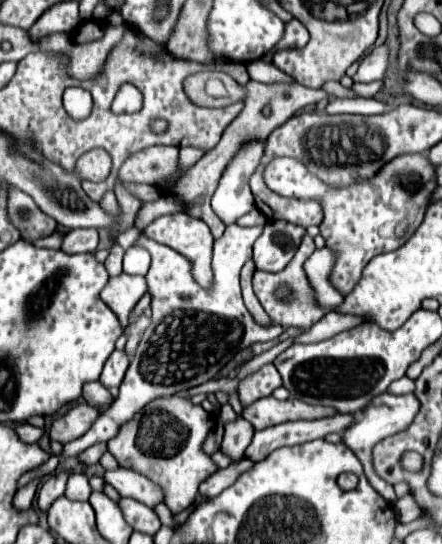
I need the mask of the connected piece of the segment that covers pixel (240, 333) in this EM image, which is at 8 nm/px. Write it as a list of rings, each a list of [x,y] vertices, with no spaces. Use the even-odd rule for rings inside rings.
[[[231,224],[225,228],[223,236],[217,238],[213,246],[213,288],[209,290],[203,290],[195,284],[191,264],[181,254],[145,238],[143,234],[139,236],[137,244],[147,248],[153,258],[151,268],[145,274],[153,310],[151,326],[143,332],[135,358],[131,360],[123,384],[119,386],[119,396],[107,410],[99,414],[95,424],[81,438],[65,444],[65,458],[77,456],[95,442],[107,442],[113,438],[119,426],[131,420],[133,414],[153,398],[187,392],[189,388],[215,378],[231,356],[257,342],[275,340],[283,332],[283,328],[277,324],[271,328],[259,326],[241,298],[240,272],[245,262],[252,259],[253,245],[261,232],[263,226],[241,228]]]

